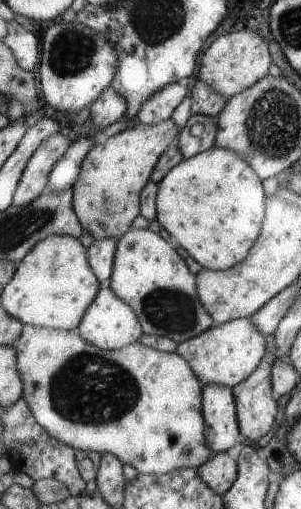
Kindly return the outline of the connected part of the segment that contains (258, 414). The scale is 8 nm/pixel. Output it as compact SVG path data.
M268 334L266 337L267 355L264 357L263 364L259 366L255 373L252 373L251 377L248 377L248 380L234 389L240 432L242 436L252 441L258 441L268 431L272 431L272 427L276 423L276 415L278 415L278 403L276 403L272 391L275 391L273 389L273 366L280 358L278 355L279 347L275 334Z

